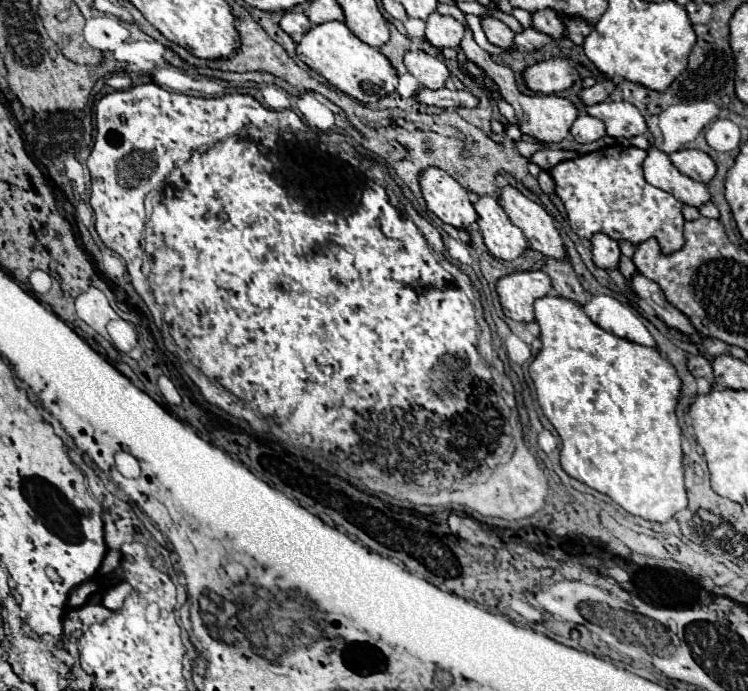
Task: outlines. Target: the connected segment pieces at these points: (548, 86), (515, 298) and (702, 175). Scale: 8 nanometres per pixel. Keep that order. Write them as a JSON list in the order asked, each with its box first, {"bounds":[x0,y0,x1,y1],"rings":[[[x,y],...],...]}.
[{"bounds":[524,57,576,93],"rings":[[[550,57],[524,71],[524,81],[534,93],[558,93],[570,89],[576,79],[576,65],[564,57]]]},{"bounds":[496,271,552,323],"rings":[[[522,271],[502,277],[496,289],[506,317],[530,323],[534,321],[532,303],[552,291],[552,281],[544,271]]]},{"bounds":[670,149,716,183],"rings":[[[680,149],[680,151],[674,151],[670,159],[680,173],[700,183],[708,183],[716,173],[716,163],[708,153],[700,149]]]}]

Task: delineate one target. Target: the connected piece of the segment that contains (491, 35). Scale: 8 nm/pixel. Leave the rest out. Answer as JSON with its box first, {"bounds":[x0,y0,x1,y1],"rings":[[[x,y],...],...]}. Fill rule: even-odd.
{"bounds":[480,15,514,49],"rings":[[[488,15],[488,17],[484,17],[480,21],[480,25],[482,25],[482,29],[484,29],[484,33],[486,33],[490,43],[494,43],[494,45],[498,45],[502,49],[510,49],[512,47],[514,31],[506,23],[502,23],[498,17]]]}

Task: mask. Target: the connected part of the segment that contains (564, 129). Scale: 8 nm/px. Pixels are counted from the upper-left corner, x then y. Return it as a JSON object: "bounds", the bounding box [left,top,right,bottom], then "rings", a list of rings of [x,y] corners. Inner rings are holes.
{"bounds":[460,29,578,143],"rings":[[[468,29],[460,47],[466,51],[468,59],[474,61],[476,65],[480,65],[500,87],[500,93],[506,97],[506,101],[514,107],[516,111],[516,117],[518,117],[518,123],[520,123],[520,131],[522,133],[528,133],[532,137],[536,137],[538,141],[544,141],[544,143],[560,143],[564,141],[568,135],[570,135],[570,127],[574,123],[574,119],[578,117],[578,109],[574,103],[570,103],[568,99],[562,99],[562,97],[556,97],[556,95],[524,95],[518,91],[516,83],[512,81],[512,71],[508,67],[502,67],[502,65],[496,65],[490,55],[476,45],[474,37],[472,37],[472,31]]]}

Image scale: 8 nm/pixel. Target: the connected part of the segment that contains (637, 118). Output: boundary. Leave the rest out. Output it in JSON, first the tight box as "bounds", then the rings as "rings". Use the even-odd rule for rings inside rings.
{"bounds":[584,101,648,139],"rings":[[[602,101],[596,105],[584,107],[584,113],[604,121],[610,137],[626,137],[628,139],[628,137],[642,135],[648,131],[642,113],[626,101],[620,101],[620,103]]]}

